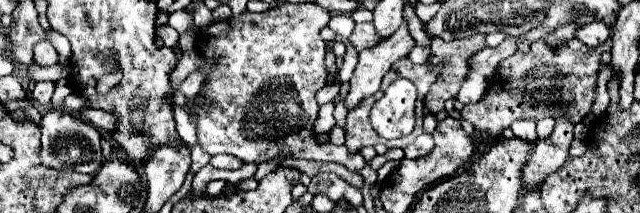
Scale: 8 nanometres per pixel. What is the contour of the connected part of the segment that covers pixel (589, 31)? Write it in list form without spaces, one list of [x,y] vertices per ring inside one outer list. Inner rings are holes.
[[[593,22],[577,30],[577,40],[587,46],[601,46],[609,40],[609,26],[605,22]]]

